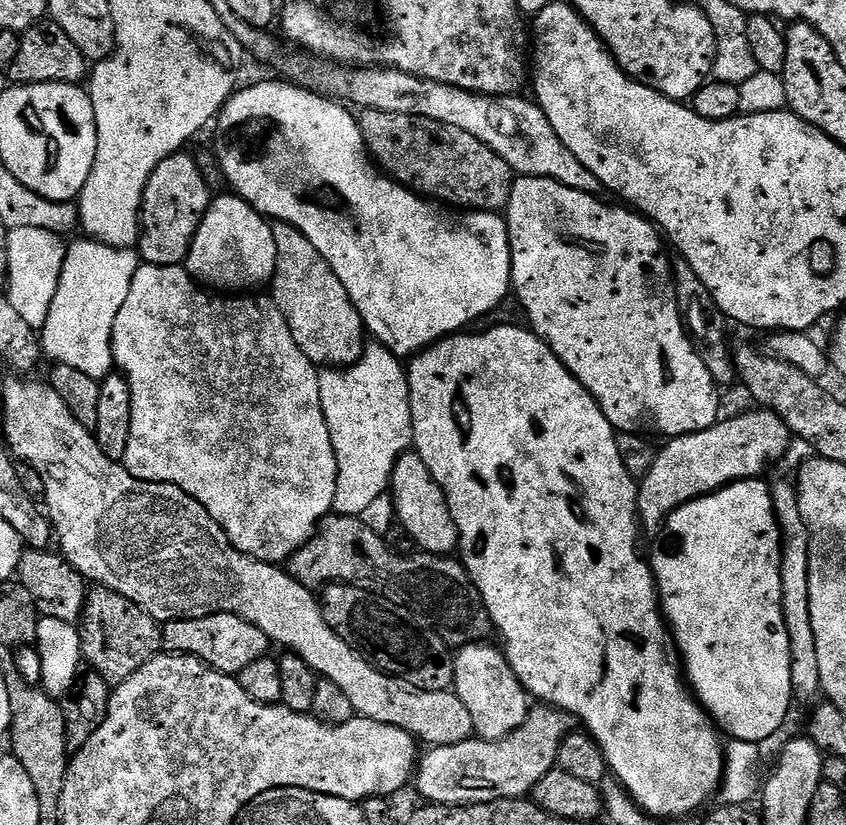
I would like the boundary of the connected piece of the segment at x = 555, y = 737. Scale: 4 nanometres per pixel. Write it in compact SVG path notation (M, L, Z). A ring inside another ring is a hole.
M532 706L528 709L526 722L518 726L506 738L501 740L482 740L473 738L457 744L442 744L427 749L428 753L421 755L418 767L414 773L414 788L425 797L425 801L434 804L481 804L495 800L518 800L527 797L550 769L557 767L559 748L570 733L570 717L567 712L551 706Z

